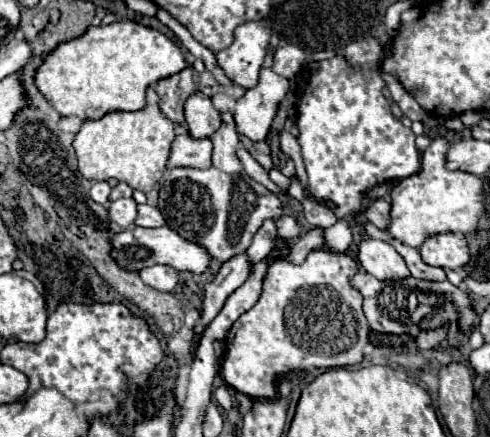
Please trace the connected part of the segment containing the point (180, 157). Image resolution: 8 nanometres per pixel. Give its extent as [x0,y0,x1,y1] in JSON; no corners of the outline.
[169,132,211,168]

